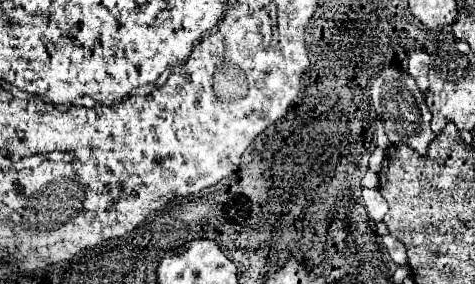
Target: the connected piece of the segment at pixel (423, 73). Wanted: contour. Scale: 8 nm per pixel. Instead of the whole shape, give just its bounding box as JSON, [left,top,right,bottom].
[408,52,428,90]

